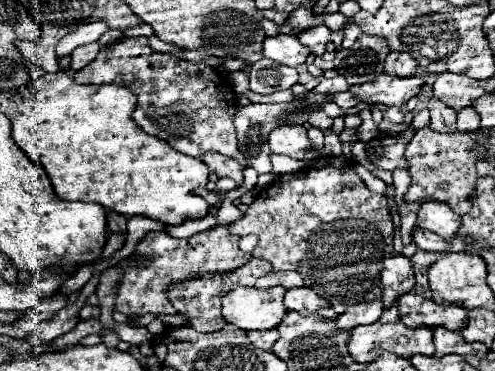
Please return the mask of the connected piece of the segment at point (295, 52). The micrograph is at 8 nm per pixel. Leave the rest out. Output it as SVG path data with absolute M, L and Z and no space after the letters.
M278 34L264 40L264 56L286 66L300 66L310 54L312 50L300 44L300 40L292 34Z

